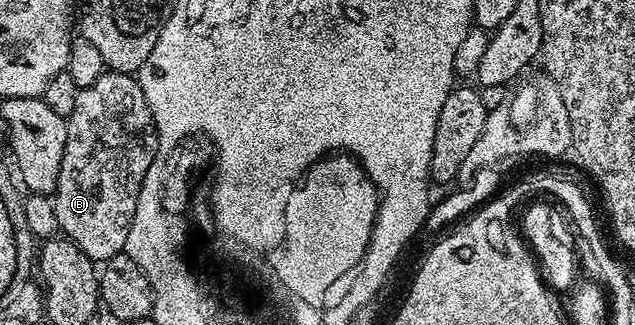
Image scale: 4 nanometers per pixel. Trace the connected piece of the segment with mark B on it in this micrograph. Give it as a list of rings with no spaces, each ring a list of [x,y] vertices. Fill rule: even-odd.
[[[107,70],[103,72],[100,78],[96,78],[96,82],[92,82],[92,86],[78,89],[76,106],[72,110],[72,114],[66,117],[64,158],[60,162],[60,178],[58,179],[58,184],[54,187],[52,199],[56,206],[56,222],[58,223],[61,235],[73,242],[80,250],[84,250],[84,254],[88,254],[90,260],[105,262],[114,256],[121,256],[125,253],[126,243],[128,242],[128,230],[132,230],[132,222],[136,218],[136,202],[140,198],[140,190],[146,185],[148,177],[151,175],[154,159],[156,158],[156,150],[159,146],[154,111],[148,106],[148,98],[144,98],[144,90],[131,73],[111,72]]]

